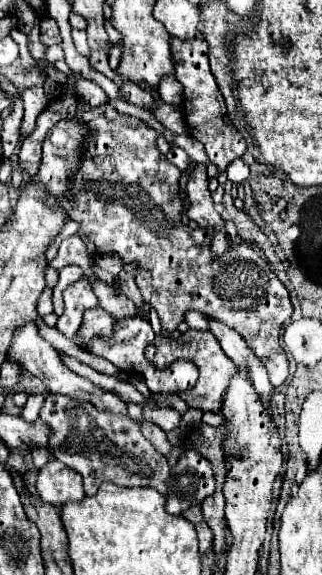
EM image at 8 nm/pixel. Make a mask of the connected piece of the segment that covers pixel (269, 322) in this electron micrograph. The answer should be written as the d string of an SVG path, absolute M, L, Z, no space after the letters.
M61 91L39 115L37 129L21 145L21 169L31 177L37 175L43 139L59 119L75 119L87 127L89 133L81 147L81 167L69 181L69 191L75 195L77 203L71 207L67 199L61 197L69 219L79 223L77 235L83 239L87 253L117 253L125 265L137 263L137 286L143 298L157 311L165 331L175 331L183 321L183 313L189 309L211 315L245 339L247 347L263 361L269 381L275 387L285 383L289 363L279 345L279 331L291 317L293 305L285 285L275 277L273 267L247 243L231 245L229 253L213 259L209 251L213 233L203 229L191 233L181 221L183 203L177 175L163 175L175 177L175 181L139 187L139 167L175 167L159 153L155 129L137 117L115 111L111 105L91 107L77 97L73 105L63 105L65 99L69 99L69 95Z

